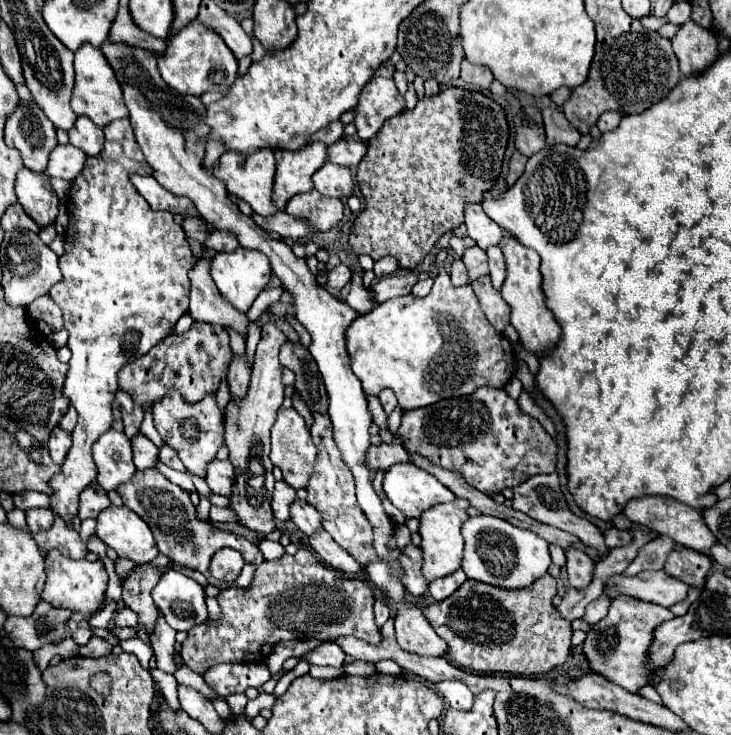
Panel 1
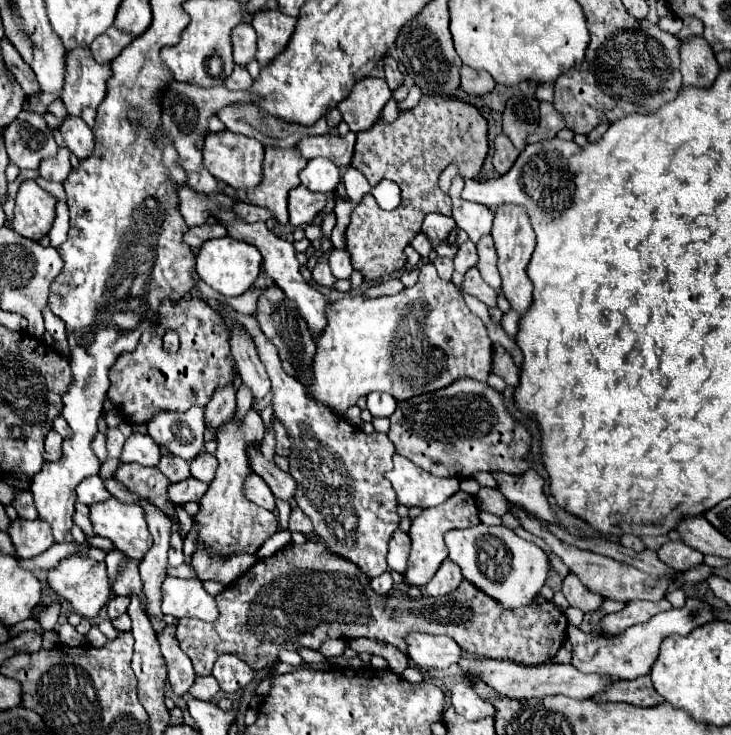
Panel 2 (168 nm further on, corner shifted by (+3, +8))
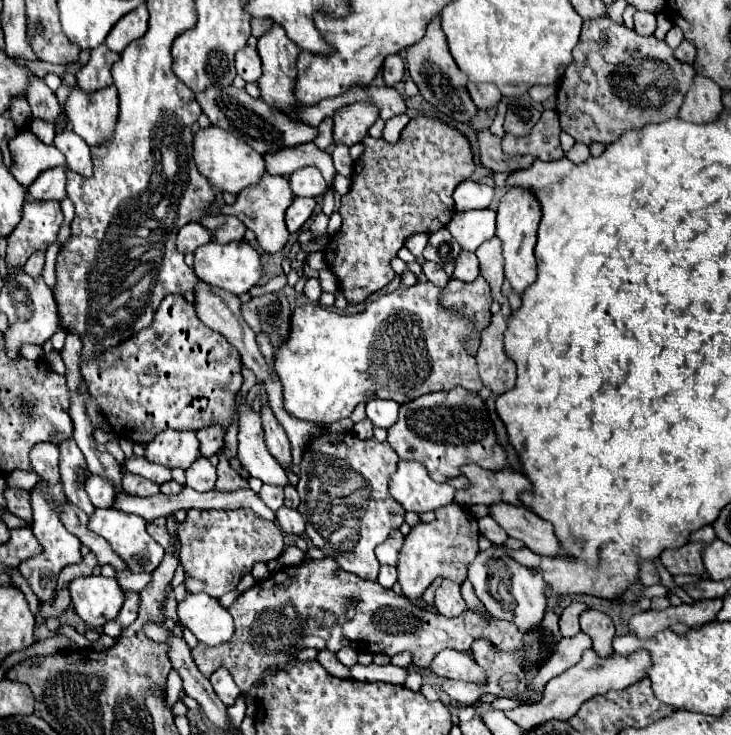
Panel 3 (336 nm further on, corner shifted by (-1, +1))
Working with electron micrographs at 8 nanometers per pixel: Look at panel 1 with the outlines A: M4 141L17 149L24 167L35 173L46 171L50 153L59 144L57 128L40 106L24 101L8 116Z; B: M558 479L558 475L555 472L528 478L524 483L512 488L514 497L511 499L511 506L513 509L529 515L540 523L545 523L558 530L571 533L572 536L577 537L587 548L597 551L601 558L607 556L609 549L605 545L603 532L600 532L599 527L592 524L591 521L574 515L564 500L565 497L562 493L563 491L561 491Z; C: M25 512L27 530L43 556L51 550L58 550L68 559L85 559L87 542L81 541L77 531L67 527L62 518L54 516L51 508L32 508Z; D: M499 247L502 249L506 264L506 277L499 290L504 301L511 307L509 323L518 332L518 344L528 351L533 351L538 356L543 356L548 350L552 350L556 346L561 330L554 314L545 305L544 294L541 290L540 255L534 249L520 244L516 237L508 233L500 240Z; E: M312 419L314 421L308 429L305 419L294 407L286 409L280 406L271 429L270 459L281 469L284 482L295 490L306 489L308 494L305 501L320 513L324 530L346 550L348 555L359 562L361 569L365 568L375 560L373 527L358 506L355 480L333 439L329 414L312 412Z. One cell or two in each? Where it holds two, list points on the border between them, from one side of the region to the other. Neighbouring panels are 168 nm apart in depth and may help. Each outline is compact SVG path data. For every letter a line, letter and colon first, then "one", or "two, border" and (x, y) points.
A: one
B: one
C: two, border (55, 516), (48, 528), (31, 533)
D: one
E: two, border (309, 429), (311, 441), (315, 446), (316, 452), (314, 468), (311, 471), (306, 488)

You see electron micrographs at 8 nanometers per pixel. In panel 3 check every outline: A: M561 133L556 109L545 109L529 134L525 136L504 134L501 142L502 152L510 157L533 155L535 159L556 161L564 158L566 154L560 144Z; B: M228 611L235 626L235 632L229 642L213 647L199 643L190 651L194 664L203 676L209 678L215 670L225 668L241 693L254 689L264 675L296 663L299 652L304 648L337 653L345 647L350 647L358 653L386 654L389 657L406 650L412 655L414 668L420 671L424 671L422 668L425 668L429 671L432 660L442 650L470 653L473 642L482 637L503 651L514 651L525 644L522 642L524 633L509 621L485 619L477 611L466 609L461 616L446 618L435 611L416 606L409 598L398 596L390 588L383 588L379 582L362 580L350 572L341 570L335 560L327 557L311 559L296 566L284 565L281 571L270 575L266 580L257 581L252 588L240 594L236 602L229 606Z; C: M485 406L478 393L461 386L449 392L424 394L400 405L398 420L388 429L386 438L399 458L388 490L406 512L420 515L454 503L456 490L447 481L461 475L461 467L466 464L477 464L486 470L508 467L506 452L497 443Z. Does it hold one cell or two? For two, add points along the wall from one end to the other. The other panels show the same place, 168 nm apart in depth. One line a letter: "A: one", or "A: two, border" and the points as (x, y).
A: one
B: one
C: two, border (399, 459), (418, 461), (435, 481), (446, 483)

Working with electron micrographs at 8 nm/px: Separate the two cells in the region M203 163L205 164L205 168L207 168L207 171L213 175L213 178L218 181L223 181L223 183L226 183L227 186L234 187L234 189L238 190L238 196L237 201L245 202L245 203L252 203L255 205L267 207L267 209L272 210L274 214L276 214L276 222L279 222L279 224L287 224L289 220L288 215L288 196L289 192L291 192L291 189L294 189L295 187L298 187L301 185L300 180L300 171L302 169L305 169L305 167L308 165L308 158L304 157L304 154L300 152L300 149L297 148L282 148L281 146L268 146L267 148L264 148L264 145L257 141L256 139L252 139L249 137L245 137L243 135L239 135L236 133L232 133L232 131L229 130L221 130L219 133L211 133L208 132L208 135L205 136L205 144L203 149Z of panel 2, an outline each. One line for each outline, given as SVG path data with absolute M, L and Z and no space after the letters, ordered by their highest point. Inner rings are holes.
M221 130L219 133L208 132L205 136L203 149L203 163L207 171L218 181L223 181L227 186L246 192L256 189L264 182L264 145L249 137Z
M268 146L264 150L264 182L250 192L238 190L237 201L267 207L276 214L276 222L287 224L289 192L302 184L300 171L308 165L308 158L304 157L304 154L297 148L285 149L281 146Z

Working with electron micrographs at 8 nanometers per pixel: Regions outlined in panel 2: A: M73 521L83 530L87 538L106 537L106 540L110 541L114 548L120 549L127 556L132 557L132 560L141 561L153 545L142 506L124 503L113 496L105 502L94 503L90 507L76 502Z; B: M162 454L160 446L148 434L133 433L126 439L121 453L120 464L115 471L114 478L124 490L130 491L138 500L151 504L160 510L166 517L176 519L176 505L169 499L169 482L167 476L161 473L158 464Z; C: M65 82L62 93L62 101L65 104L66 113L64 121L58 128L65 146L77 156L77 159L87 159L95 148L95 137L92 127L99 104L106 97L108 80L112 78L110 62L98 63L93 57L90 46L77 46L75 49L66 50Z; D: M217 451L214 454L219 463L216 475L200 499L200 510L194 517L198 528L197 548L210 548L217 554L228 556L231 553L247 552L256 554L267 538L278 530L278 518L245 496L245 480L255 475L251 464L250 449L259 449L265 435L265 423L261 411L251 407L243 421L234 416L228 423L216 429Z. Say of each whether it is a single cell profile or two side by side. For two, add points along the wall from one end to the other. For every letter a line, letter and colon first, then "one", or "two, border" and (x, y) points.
A: two, border (90, 507), (89, 517), (96, 535)
B: two, border (121, 463), (136, 462), (145, 466), (157, 466)
C: two, border (67, 114), (78, 116), (91, 128)
D: one

